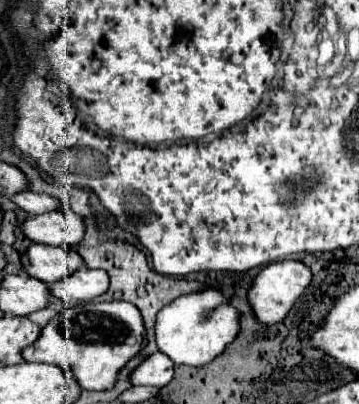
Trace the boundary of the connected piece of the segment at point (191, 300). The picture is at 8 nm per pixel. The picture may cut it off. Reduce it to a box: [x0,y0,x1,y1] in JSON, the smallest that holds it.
[155,290,239,366]

